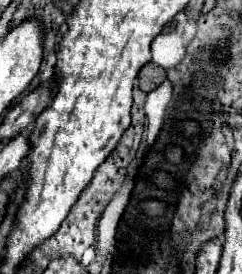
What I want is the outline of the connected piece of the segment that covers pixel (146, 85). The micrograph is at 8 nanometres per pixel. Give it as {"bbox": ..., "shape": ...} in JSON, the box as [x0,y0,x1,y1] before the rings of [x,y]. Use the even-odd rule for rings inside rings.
{"bbox":[138,62,166,92],"shape":[[[154,62],[146,64],[142,70],[140,70],[140,76],[138,76],[138,86],[142,92],[152,92],[154,88],[158,88],[162,82],[166,80],[166,70],[156,66]]]}

